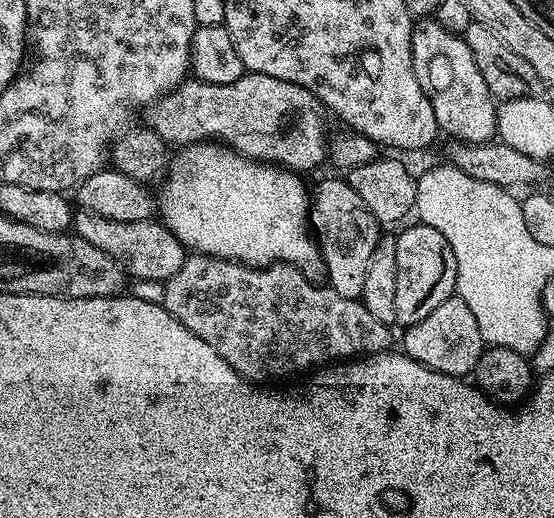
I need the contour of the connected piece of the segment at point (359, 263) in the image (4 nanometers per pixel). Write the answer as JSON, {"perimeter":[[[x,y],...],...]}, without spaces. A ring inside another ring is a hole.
{"perimeter":[[[325,178],[312,191],[309,207],[309,225],[317,239],[317,247],[325,261],[327,285],[339,296],[360,299],[367,267],[375,244],[383,237],[383,226],[363,204],[359,192],[349,186],[348,181]]]}

